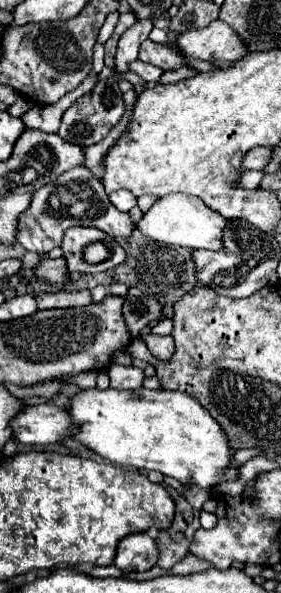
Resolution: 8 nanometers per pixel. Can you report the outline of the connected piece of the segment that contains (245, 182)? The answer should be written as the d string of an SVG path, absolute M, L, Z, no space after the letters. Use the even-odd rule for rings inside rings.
M247 170L247 172L243 172L243 174L239 176L239 180L237 180L237 188L253 190L253 188L259 186L261 178L263 178L263 172L259 172L259 170L251 170L251 172L249 172L249 170Z

